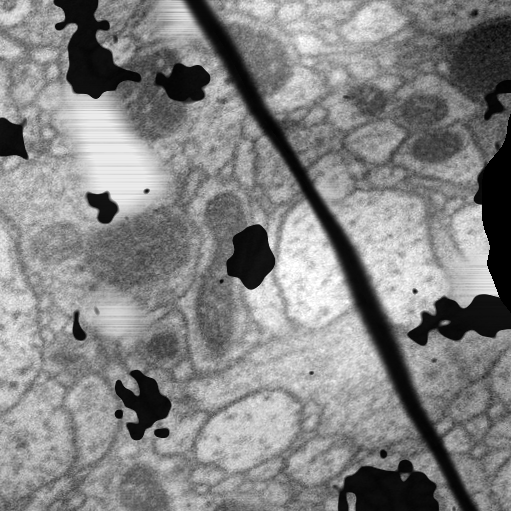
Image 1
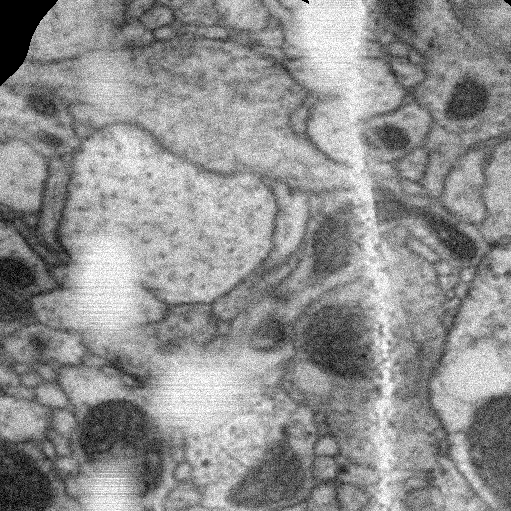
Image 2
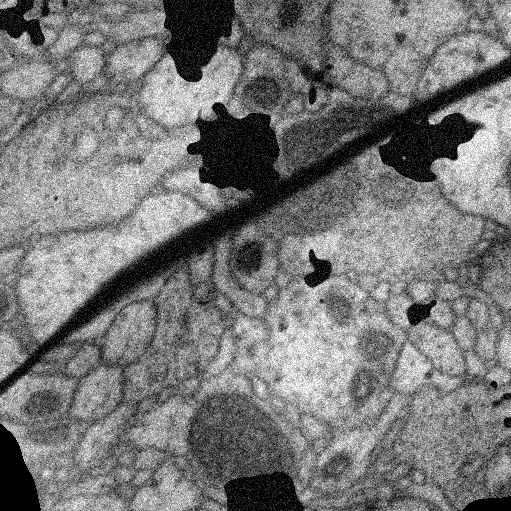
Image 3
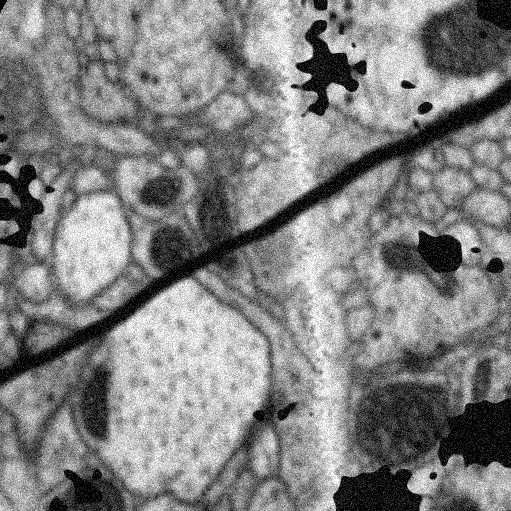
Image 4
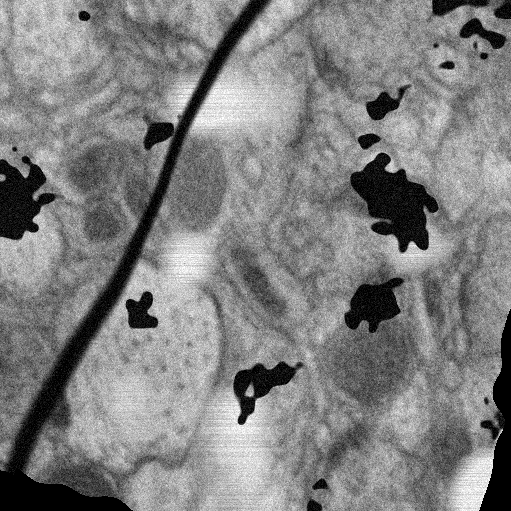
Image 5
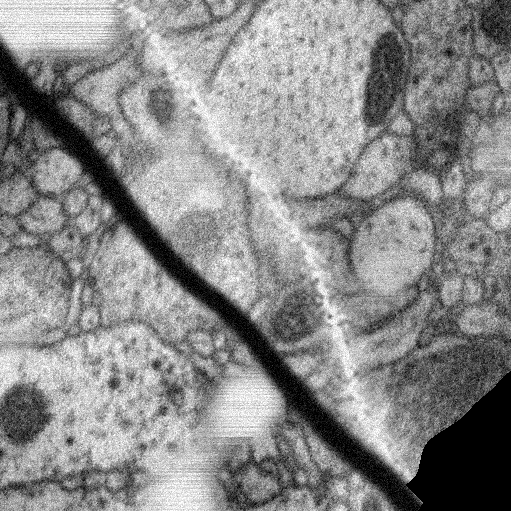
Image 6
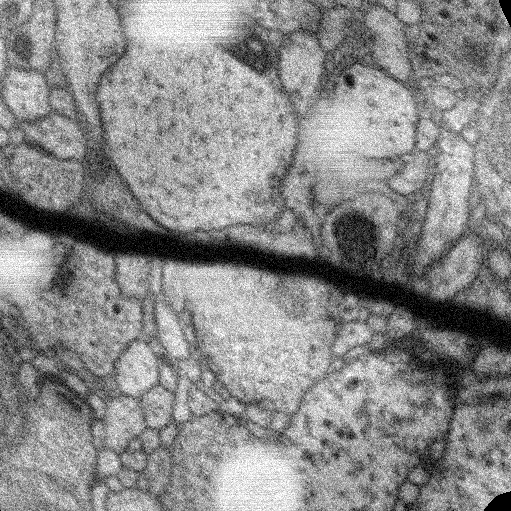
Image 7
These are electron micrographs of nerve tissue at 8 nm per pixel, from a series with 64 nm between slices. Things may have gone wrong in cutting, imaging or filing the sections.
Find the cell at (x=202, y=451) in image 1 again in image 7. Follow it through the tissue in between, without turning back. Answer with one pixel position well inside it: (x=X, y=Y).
(x=375, y=114)

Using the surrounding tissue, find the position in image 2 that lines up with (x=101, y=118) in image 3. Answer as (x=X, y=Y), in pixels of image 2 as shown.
(x=265, y=87)

